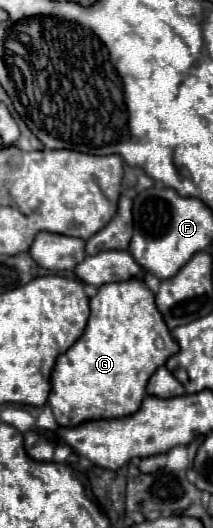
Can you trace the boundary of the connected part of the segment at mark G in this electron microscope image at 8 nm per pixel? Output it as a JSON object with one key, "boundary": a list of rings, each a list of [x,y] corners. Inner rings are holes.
{"boundary":[[[130,279],[122,283],[102,285],[90,299],[90,319],[82,337],[56,359],[52,371],[52,391],[48,397],[48,405],[52,407],[58,427],[78,427],[88,421],[134,415],[140,409],[142,399],[146,397],[146,385],[150,377],[174,353],[178,353],[178,343],[170,337],[170,331],[156,309],[154,295],[144,285],[144,281]],[[158,337],[164,337],[164,347],[156,345]]]}

